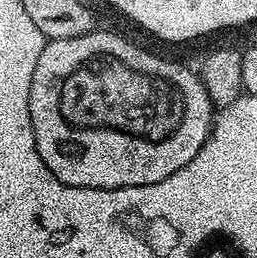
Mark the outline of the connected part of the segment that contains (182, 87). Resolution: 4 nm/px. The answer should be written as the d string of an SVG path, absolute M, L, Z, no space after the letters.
M85 33L72 39L47 40L44 51L40 51L40 63L36 63L36 71L32 75L30 88L30 118L36 139L36 151L40 159L44 159L44 167L60 179L60 183L68 183L72 187L88 187L89 189L123 189L148 183L160 183L160 179L168 179L168 175L176 175L180 167L192 163L210 137L210 126L214 124L216 107L208 99L208 91L204 91L204 83L197 72L194 73L186 65L178 61L169 61L166 57L157 57L138 45L133 45L126 37L118 33Z

